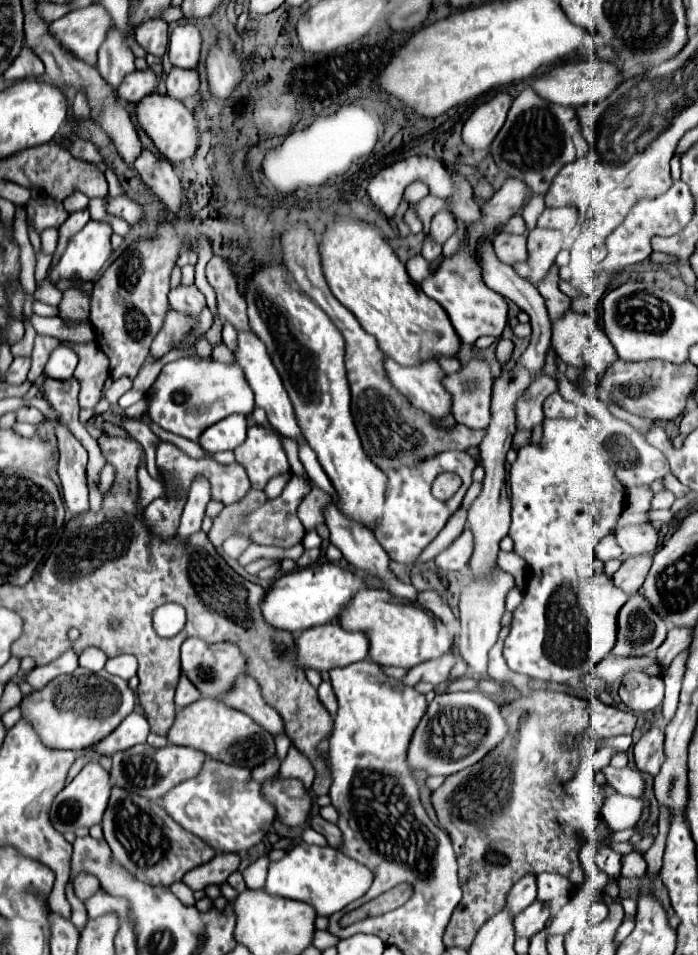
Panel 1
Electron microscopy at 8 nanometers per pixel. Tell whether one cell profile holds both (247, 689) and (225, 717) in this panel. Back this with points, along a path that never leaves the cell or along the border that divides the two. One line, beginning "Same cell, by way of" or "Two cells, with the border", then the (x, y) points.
Two cells, with the border (221, 699), (224, 704), (227, 704), (230, 708), (241, 710), (265, 731), (275, 735)

